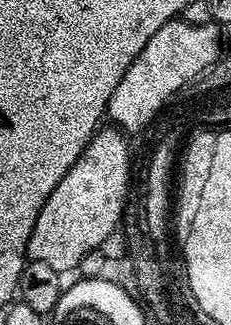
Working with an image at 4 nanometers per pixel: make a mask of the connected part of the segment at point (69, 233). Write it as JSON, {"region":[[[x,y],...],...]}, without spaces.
{"region":[[[113,125],[103,126],[95,131],[88,141],[84,153],[64,173],[60,185],[52,189],[48,201],[44,201],[44,209],[40,209],[40,217],[36,217],[36,225],[32,225],[32,233],[26,246],[27,260],[44,261],[44,265],[52,265],[60,273],[74,271],[89,251],[97,251],[102,246],[108,233],[119,230],[122,222],[122,210],[126,208],[126,200],[130,191],[130,147],[126,144],[127,136]]]}

